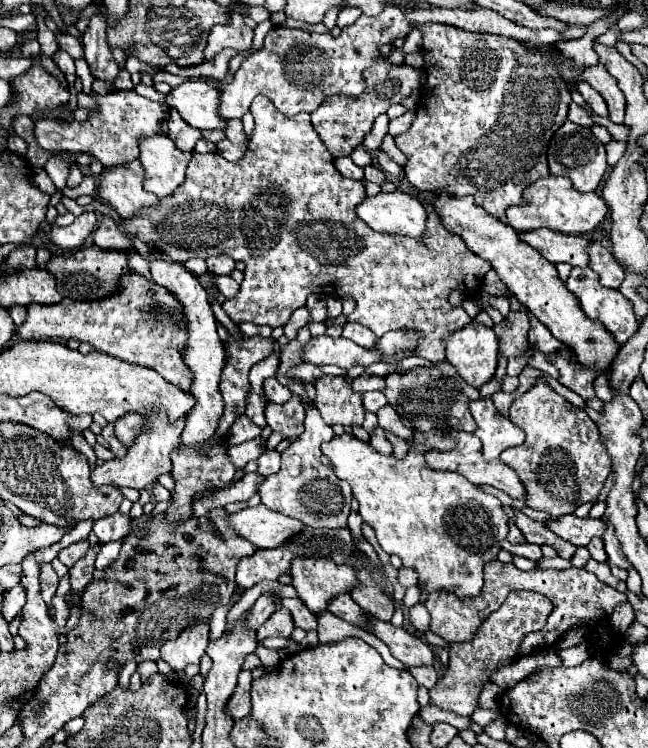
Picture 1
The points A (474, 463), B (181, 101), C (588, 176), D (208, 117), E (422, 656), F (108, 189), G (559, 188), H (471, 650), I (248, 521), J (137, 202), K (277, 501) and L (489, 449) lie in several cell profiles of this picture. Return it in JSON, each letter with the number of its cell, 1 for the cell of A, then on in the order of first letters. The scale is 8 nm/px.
{"A":1,"B":2,"C":3,"D":2,"E":4,"F":5,"G":6,"H":7,"I":8,"J":5,"K":9,"L":10}

